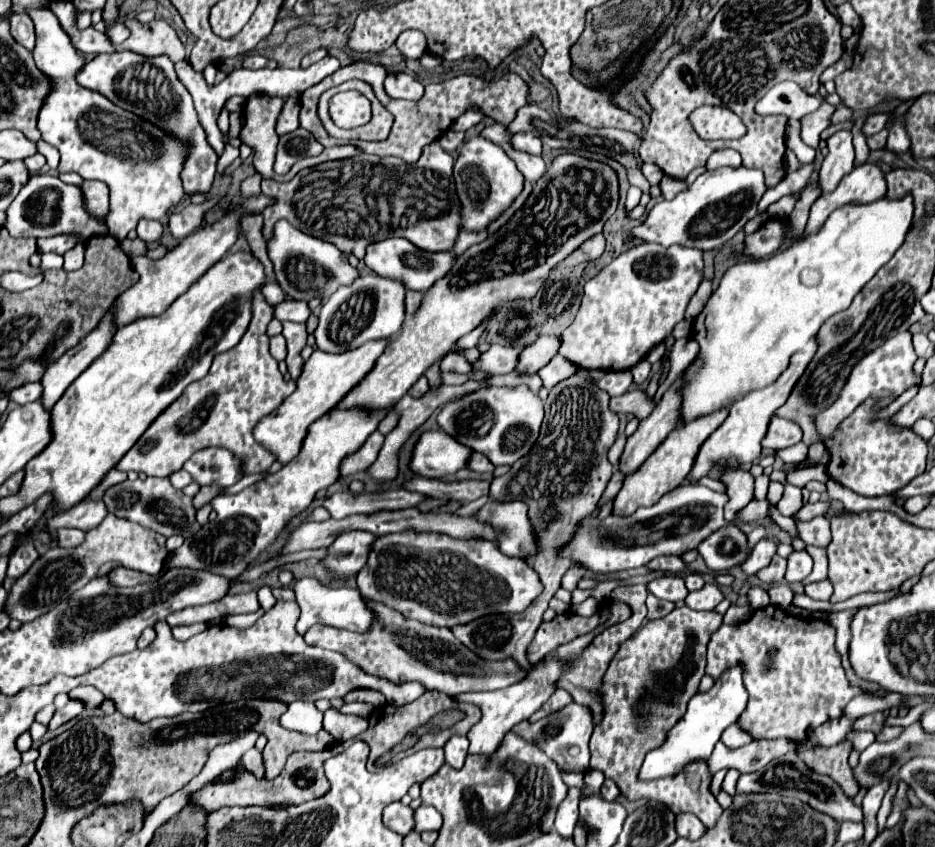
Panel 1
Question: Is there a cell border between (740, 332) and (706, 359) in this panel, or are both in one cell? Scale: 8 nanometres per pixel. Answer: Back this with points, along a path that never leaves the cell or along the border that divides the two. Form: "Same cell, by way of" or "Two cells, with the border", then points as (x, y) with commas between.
Same cell, by way of (720, 341)

